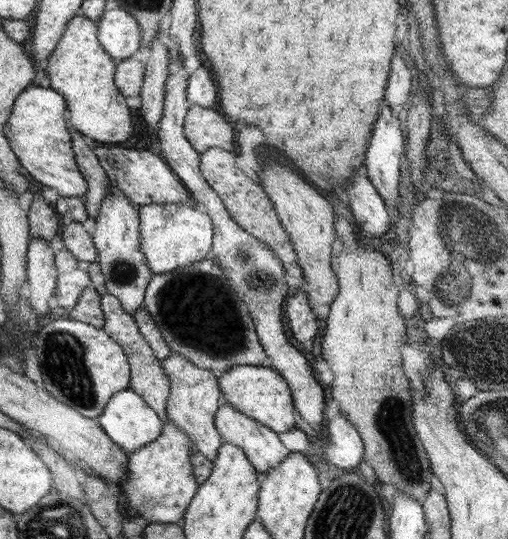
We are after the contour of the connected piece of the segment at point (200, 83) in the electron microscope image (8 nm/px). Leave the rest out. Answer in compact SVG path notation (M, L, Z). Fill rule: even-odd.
M202 64L197 69L191 68L187 80L186 97L190 105L197 104L204 109L216 108L218 104L217 84L211 71Z

